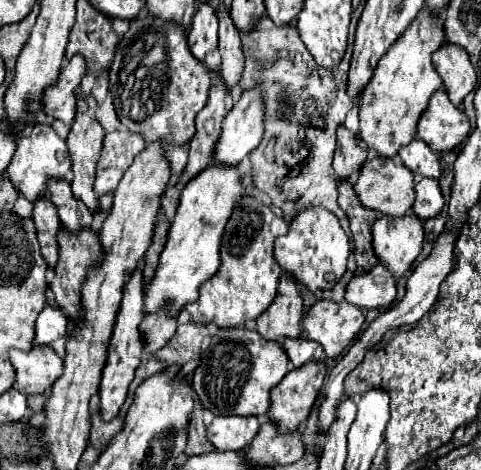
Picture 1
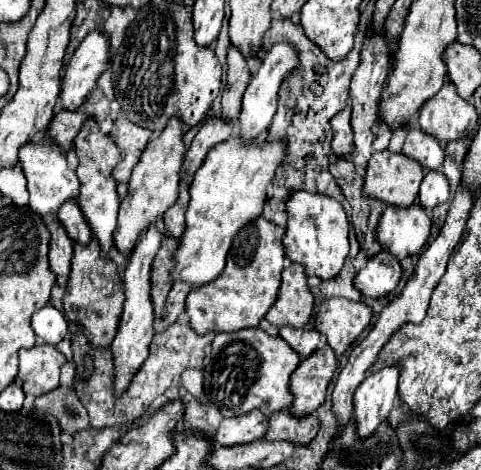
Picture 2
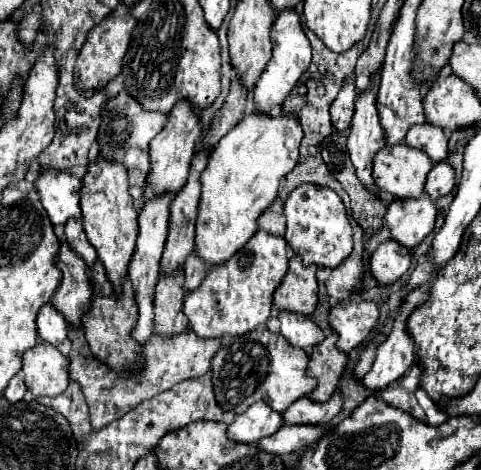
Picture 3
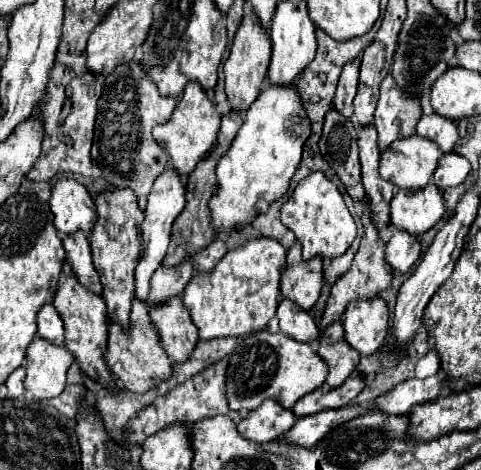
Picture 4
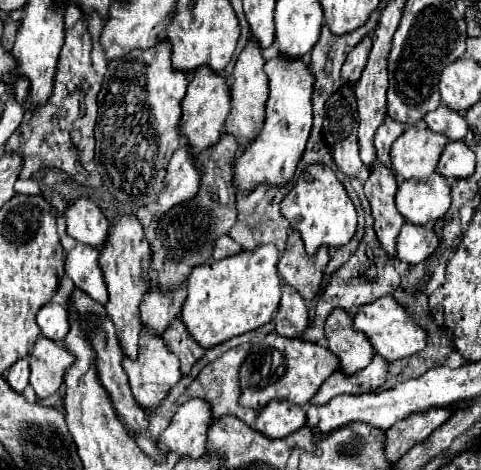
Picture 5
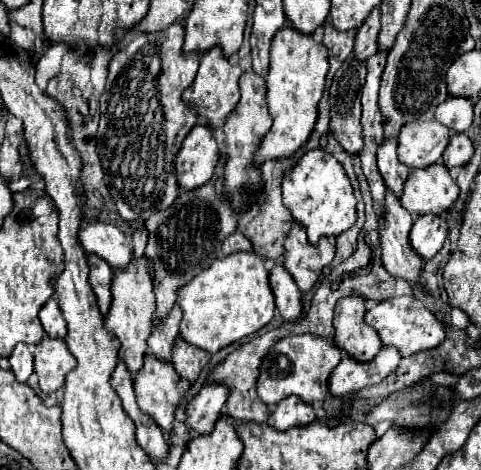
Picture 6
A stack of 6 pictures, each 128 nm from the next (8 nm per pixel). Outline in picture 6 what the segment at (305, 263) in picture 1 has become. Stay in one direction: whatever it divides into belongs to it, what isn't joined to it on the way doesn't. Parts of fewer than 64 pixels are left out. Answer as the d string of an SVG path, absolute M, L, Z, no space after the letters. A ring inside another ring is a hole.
M324 150L306 152L306 156L302 156L290 172L286 172L282 182L282 198L292 218L306 228L310 244L318 244L322 236L338 236L356 222L356 198L350 180L340 164L336 164L336 158L328 156Z

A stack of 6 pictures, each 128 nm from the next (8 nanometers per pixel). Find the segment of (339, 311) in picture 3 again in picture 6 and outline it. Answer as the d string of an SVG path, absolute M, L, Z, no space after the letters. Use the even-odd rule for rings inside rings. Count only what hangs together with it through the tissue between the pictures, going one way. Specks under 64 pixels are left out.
M394 296L378 302L374 308L366 312L364 322L378 332L382 346L394 346L400 352L400 356L412 356L416 352L436 348L436 344L444 340L444 326L414 296Z

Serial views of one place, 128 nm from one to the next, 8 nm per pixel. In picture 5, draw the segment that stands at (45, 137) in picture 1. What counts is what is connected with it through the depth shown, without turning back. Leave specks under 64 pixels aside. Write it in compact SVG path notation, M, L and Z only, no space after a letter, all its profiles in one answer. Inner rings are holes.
M80 198L80 200L68 202L64 218L66 218L66 232L72 238L96 250L104 246L110 222L92 200Z

